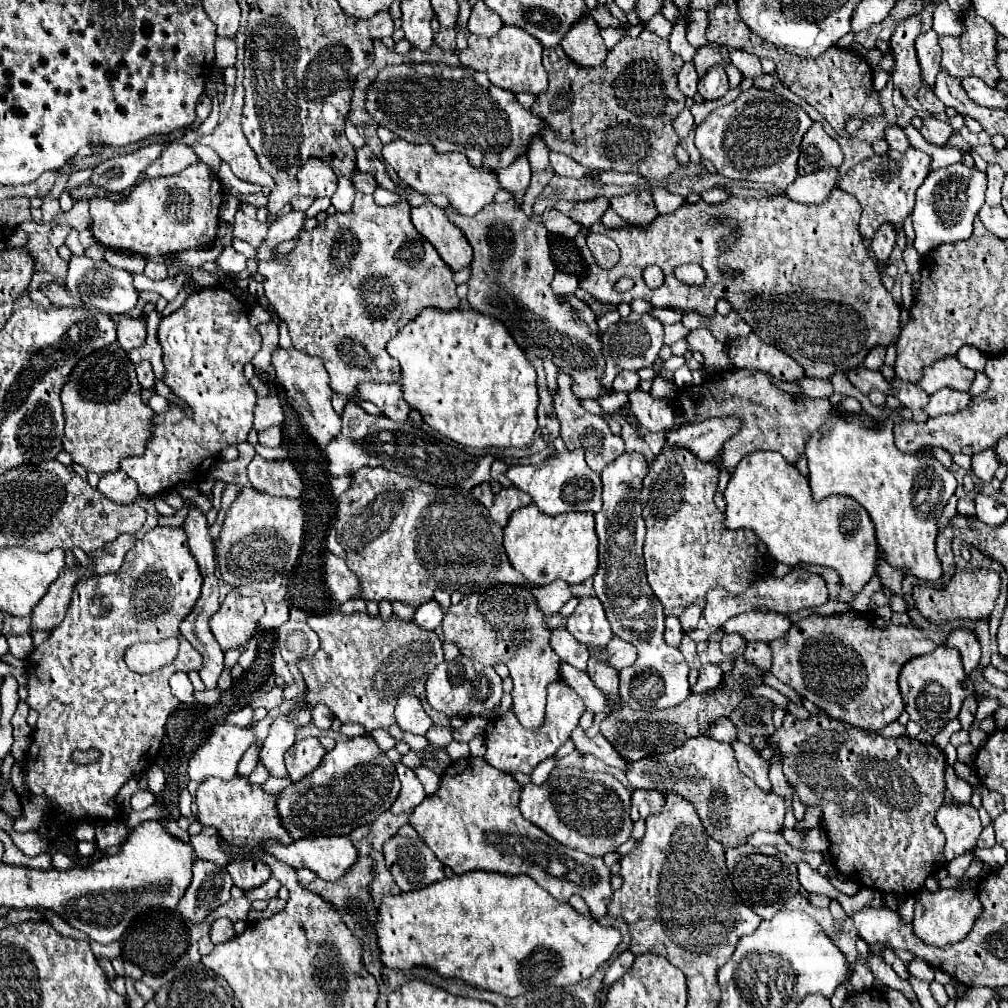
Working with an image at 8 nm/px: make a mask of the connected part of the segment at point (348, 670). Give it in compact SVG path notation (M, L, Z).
M367 613L311 615L311 629L319 635L319 651L315 651L313 657L297 661L307 683L307 699L313 705L327 705L341 723L359 723L367 731L385 729L397 741L407 743L413 753L421 755L423 767L441 775L451 763L445 747L427 753L429 741L425 737L403 733L393 717L395 703L405 693L427 703L425 681L431 671L443 663L441 639L433 631L423 631L411 621L405 623L391 617L383 623L379 615L369 617Z

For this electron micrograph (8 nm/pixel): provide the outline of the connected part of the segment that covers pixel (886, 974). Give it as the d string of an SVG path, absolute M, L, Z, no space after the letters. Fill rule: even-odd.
M869 955L869 969L871 973L885 985L885 987L891 987L891 989L899 989L909 1001L917 1001L917 995L911 987L911 983L907 979L901 979L883 959L875 957L875 955Z

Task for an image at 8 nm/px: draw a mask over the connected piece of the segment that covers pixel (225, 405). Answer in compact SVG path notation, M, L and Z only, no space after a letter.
M209 287L189 295L177 311L161 321L159 343L163 347L165 383L173 389L175 395L191 405L193 417L187 417L175 405L171 405L169 411L155 415L155 431L145 453L141 457L129 457L121 461L121 471L125 471L139 483L141 495L157 495L161 493L161 489L175 487L181 481L195 483L197 479L205 477L209 467L219 459L223 447L247 441L247 435L253 429L253 409L257 403L253 387L243 377L243 365L251 361L253 355L259 351L261 335L249 323L247 307L227 289Z

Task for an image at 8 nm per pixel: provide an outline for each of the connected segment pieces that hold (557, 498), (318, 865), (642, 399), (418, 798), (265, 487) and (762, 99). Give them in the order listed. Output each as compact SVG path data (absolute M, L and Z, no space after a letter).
M581 449L553 453L541 465L513 465L505 471L513 487L529 493L533 503L547 515L559 515L567 511L591 511L597 513L601 507L601 477L593 473Z
M349 837L299 839L289 845L265 843L265 849L297 869L311 869L317 877L325 881L337 881L357 861L357 849Z
M637 389L629 393L631 411L637 415L639 425L651 433L667 431L673 423L673 401L671 399L653 399L649 393Z
M395 763L395 769L397 769L399 781L401 781L401 791L399 791L397 801L391 807L391 813L411 811L413 807L417 807L425 799L423 785L419 783L417 775L409 767L405 767L403 763Z
M255 455L247 471L251 485L257 491L293 499L299 499L303 493L303 483L291 461L265 461L263 457Z
M751 87L733 103L709 113L695 129L695 145L701 155L713 163L719 175L733 181L771 183L785 191L797 177L799 145L811 125L811 117L795 103L775 91Z

